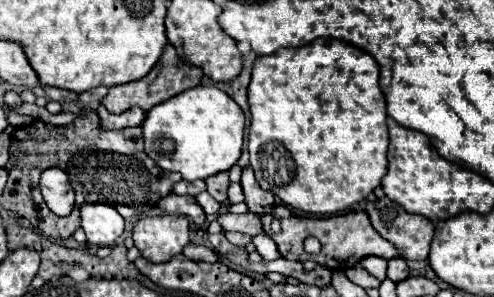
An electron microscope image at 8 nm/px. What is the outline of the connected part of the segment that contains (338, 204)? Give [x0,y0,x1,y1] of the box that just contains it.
[249,38,387,214]

